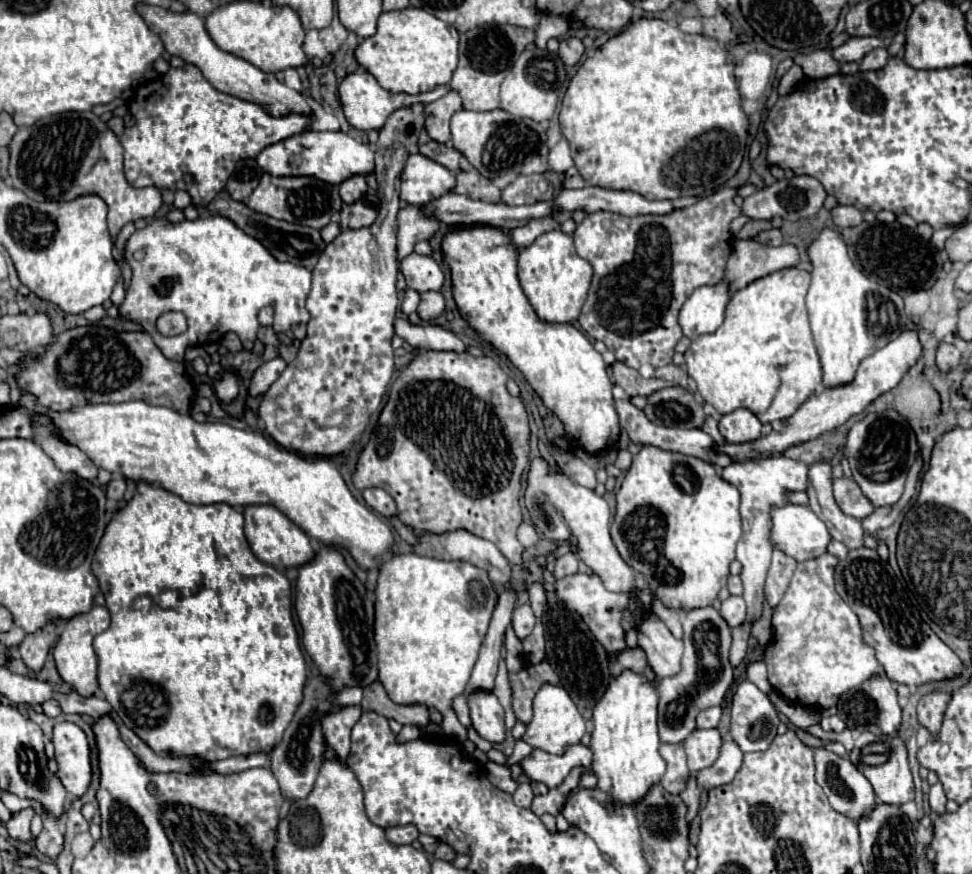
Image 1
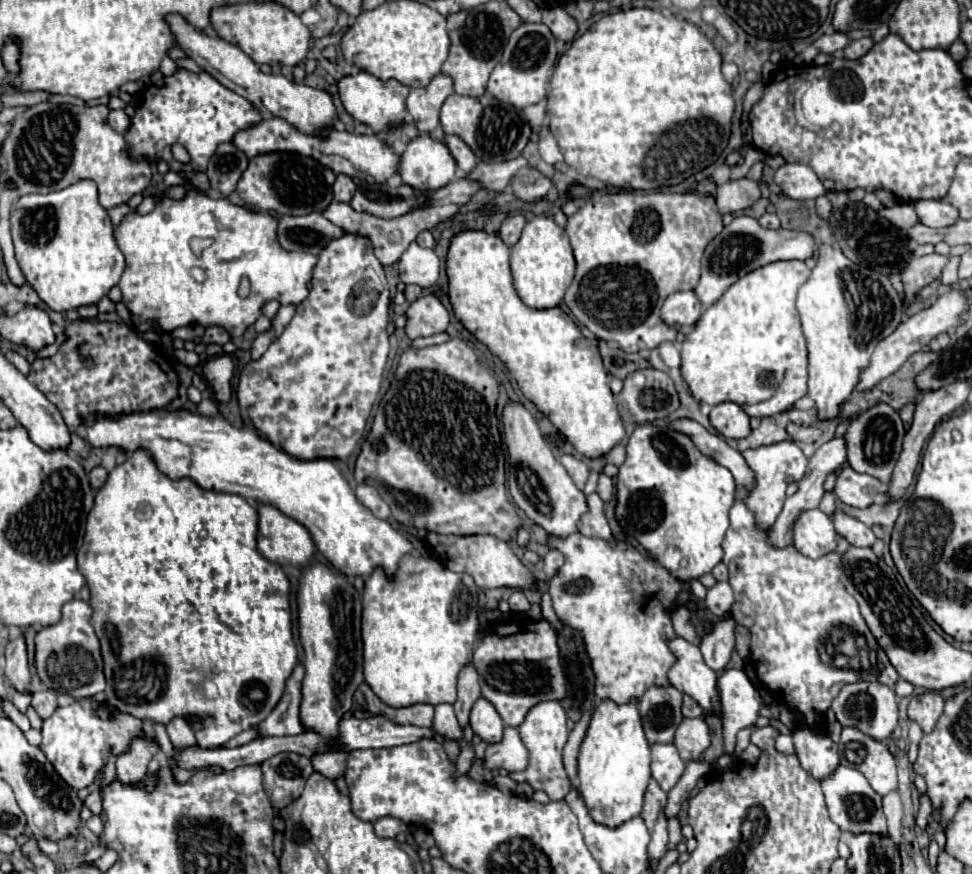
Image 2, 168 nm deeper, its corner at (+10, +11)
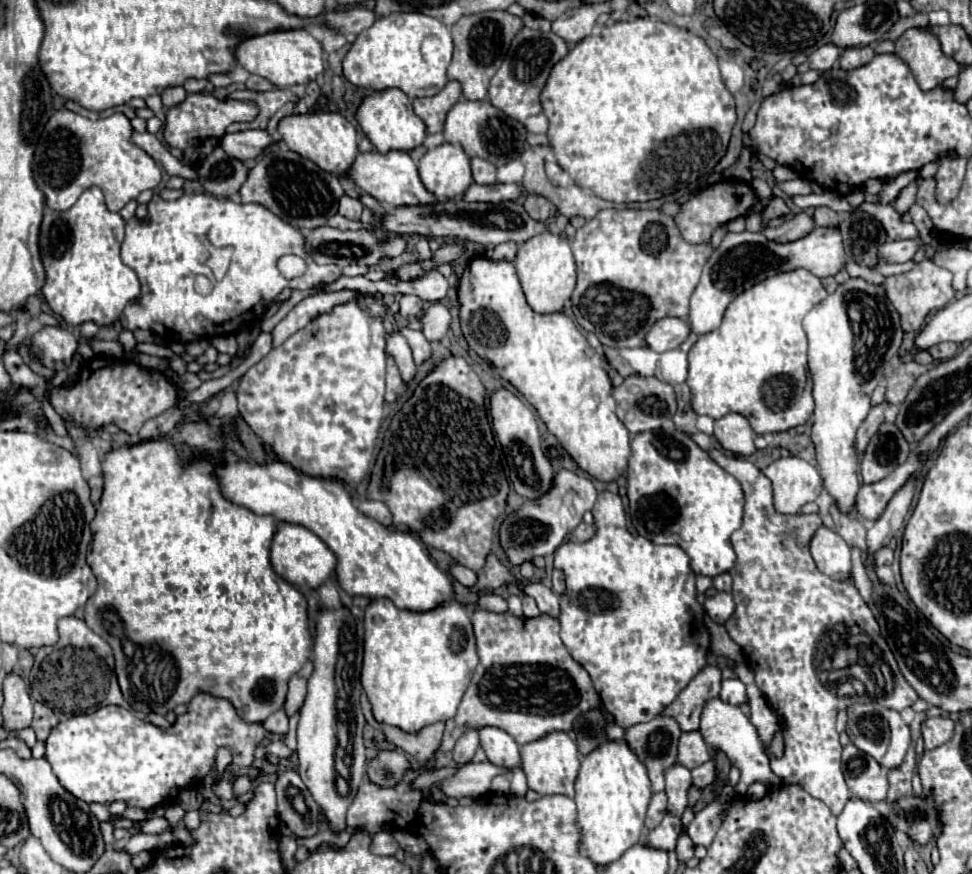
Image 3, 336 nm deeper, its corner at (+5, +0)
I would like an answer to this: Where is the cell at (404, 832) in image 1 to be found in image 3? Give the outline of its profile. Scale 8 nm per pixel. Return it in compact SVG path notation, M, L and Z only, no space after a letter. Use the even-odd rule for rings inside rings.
M377 832L373 834L373 844L371 844L371 852L379 854L379 856L393 856L397 852L399 844L393 838L391 832Z

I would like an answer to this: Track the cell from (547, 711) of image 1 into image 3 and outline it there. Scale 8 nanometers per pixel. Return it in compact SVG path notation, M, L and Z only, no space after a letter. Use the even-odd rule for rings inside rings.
M549 732L543 740L535 740L531 744L521 746L521 768L527 776L527 786L541 796L563 794L575 796L575 780L579 774L579 758L577 744L565 732Z

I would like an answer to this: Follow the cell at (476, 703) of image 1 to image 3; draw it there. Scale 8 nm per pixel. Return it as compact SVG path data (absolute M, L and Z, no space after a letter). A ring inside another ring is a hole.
M483 726L479 730L479 738L481 738L481 748L485 750L487 758L493 764L505 766L505 768L515 768L521 762L519 744L501 728Z

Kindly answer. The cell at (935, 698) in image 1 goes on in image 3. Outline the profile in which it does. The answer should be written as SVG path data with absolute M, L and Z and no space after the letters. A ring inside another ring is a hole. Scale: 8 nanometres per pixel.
M943 716L927 718L921 724L921 732L925 738L925 750L933 750L933 748L949 742L953 736L953 726L955 726L955 722L951 718L943 718Z

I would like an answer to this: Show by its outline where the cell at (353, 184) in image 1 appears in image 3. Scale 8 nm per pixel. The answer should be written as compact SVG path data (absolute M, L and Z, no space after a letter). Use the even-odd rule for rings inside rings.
M343 196L339 200L339 214L351 218L351 220L359 220L361 218L361 212L363 212L363 204L359 198L349 198L349 196Z

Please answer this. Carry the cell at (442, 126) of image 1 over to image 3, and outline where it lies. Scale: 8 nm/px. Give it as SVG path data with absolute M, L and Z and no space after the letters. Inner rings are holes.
M447 82L439 94L431 98L417 98L413 102L413 110L425 122L427 132L437 134L443 130L447 112L459 100L461 100L461 86L457 82Z

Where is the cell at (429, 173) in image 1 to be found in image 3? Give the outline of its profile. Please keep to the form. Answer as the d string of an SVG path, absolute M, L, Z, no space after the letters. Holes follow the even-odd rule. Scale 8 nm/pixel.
M445 142L427 150L417 166L423 186L439 200L461 196L473 182L469 156L455 144Z

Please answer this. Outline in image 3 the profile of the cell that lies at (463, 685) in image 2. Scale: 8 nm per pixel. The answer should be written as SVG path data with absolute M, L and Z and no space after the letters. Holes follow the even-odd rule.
M467 728L463 732L463 736L457 740L455 748L453 748L453 758L455 762L459 764L467 764L471 762L475 750L479 748L479 734L477 734L477 728Z

